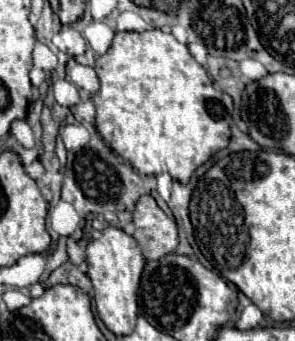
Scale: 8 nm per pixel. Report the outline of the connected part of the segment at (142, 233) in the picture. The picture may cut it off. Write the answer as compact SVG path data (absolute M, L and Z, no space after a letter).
M143 195L137 201L133 223L125 226L125 232L137 239L145 259L161 259L177 249L179 241L175 221L159 209L151 195Z

